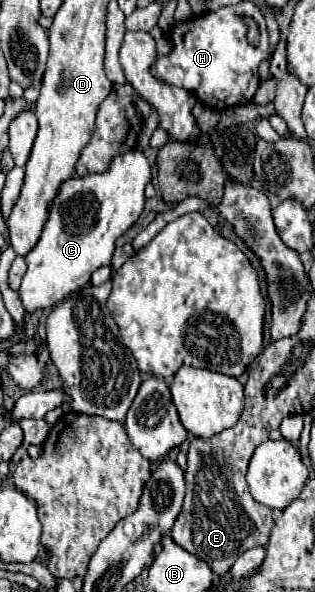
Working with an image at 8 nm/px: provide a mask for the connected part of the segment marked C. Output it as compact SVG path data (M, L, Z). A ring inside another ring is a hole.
M128 150L112 158L106 172L80 178L72 176L60 184L56 198L48 206L48 220L42 236L26 254L28 270L18 290L26 312L62 302L68 294L84 288L94 270L110 266L114 242L134 226L144 212L144 188L150 178L152 172L146 156L140 150Z

